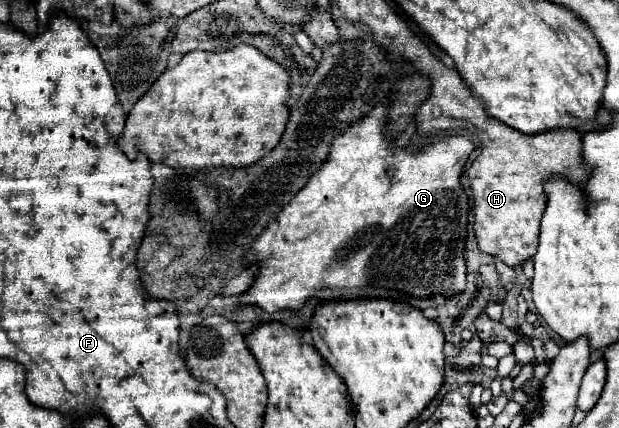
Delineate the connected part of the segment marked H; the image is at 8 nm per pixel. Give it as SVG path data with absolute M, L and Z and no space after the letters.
M509 128L507 142L497 142L497 144L487 142L487 144L489 146L481 148L477 160L469 168L469 184L475 194L473 212L475 212L475 234L477 234L479 250L485 254L491 254L493 258L499 258L507 266L521 266L537 252L539 222L547 208L547 194L543 188L543 182L559 174L583 190L587 184L587 178L591 176L591 168L583 164L581 136L571 130L551 130L551 132L527 136Z

